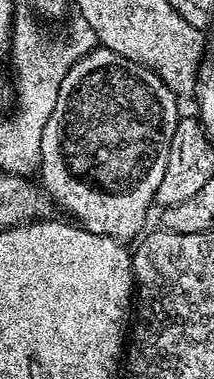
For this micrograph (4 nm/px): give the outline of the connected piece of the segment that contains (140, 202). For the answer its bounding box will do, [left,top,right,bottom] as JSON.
[39,46,179,242]

